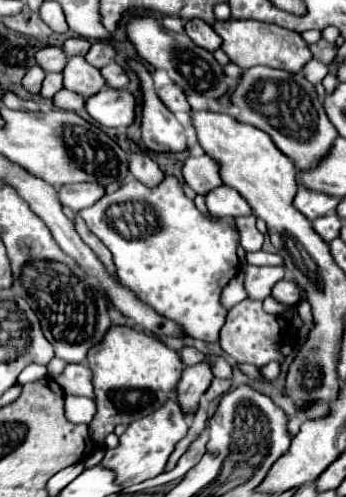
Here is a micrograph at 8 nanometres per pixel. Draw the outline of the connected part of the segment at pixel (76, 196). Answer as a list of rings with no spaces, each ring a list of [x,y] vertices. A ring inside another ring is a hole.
[[[74,183],[74,185],[64,185],[58,191],[58,199],[64,207],[72,209],[78,213],[80,209],[86,209],[94,205],[100,197],[104,195],[104,189],[100,185],[90,185],[90,183]]]

